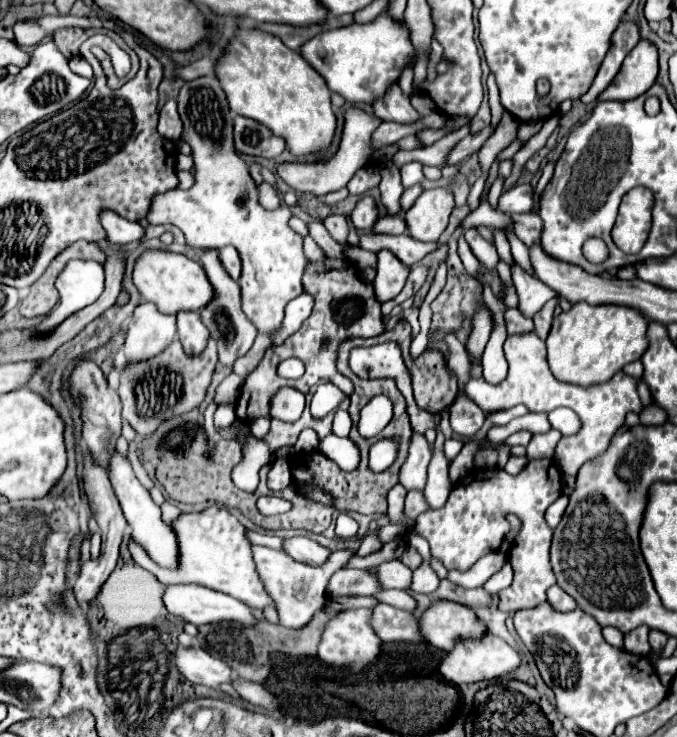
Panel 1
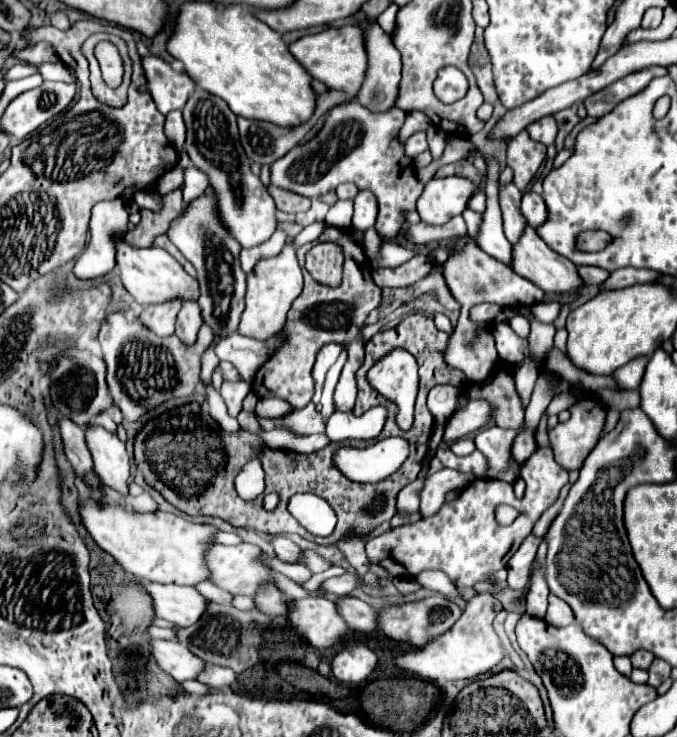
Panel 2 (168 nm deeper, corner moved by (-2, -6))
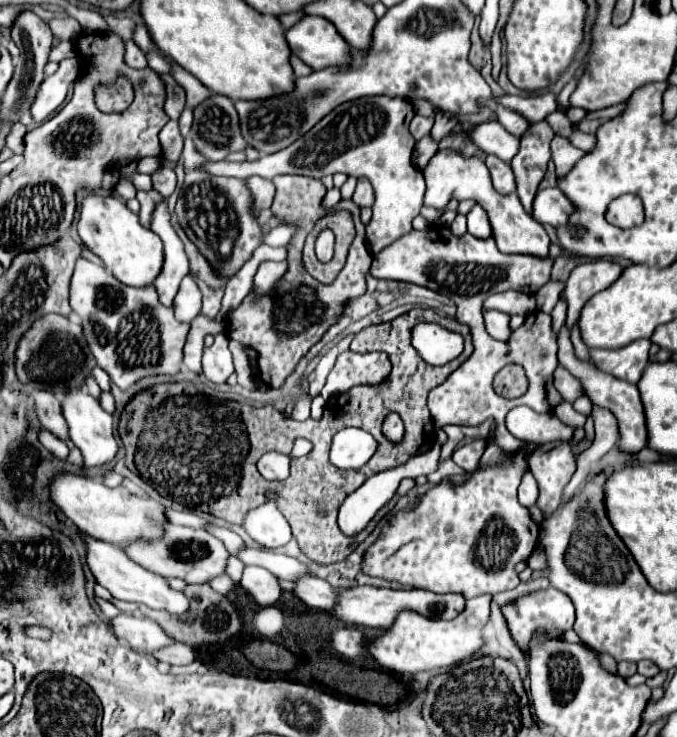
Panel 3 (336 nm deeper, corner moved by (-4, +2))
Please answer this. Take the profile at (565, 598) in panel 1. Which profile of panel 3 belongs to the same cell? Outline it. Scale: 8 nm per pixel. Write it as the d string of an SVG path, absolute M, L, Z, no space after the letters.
M546 588L542 592L534 592L534 594L522 596L518 602L514 602L510 606L504 606L502 612L506 616L506 622L508 622L508 628L512 632L512 638L516 640L516 644L524 652L528 650L530 634L536 628L544 628L552 638L558 638L562 630L568 630L574 624L574 606L572 606L572 600L564 592L560 592L556 588Z

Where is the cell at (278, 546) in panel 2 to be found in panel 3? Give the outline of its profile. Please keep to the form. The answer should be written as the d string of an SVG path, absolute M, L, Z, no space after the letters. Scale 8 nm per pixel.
M272 494L264 502L264 506L258 506L248 512L242 526L262 548L270 550L288 544L292 538L292 530L286 518L280 514L276 498L272 498Z

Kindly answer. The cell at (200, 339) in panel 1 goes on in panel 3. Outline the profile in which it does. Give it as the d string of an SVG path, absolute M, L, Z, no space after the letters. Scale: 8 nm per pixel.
M186 276L180 284L180 290L174 298L174 306L172 306L176 320L180 322L192 322L200 310L202 310L202 294L198 284L194 282L194 278Z

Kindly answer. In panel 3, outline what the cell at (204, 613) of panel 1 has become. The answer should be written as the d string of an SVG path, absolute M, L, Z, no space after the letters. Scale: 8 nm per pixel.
M84 536L86 548L88 548L88 556L86 562L96 578L98 584L102 584L106 590L110 590L110 594L118 600L126 600L126 602L136 602L136 604L144 604L148 608L156 608L156 610L166 610L170 614L186 614L188 612L188 598L184 592L174 590L166 578L152 574L150 570L142 568L140 564L136 564L132 558L128 558L128 554L124 554L124 550L108 544L108 542L100 542L94 540L90 536Z

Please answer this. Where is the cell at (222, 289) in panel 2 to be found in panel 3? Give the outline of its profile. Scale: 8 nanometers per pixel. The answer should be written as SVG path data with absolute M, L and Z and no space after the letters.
M184 138L182 164L186 170L186 180L180 188L174 212L178 216L180 228L196 244L214 272L220 278L232 278L238 274L244 262L252 258L254 248L264 242L264 232L250 212L250 194L246 182L236 178L218 178L202 172L200 164L204 160L206 158L194 148L194 142L190 138Z

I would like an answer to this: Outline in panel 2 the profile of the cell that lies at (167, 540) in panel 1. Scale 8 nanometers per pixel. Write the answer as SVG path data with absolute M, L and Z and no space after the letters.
M96 424L86 426L84 434L86 434L86 446L92 454L94 472L98 474L98 478L106 486L110 486L122 494L128 494L130 456L126 452L124 442L120 442L120 438L116 434L108 432Z

